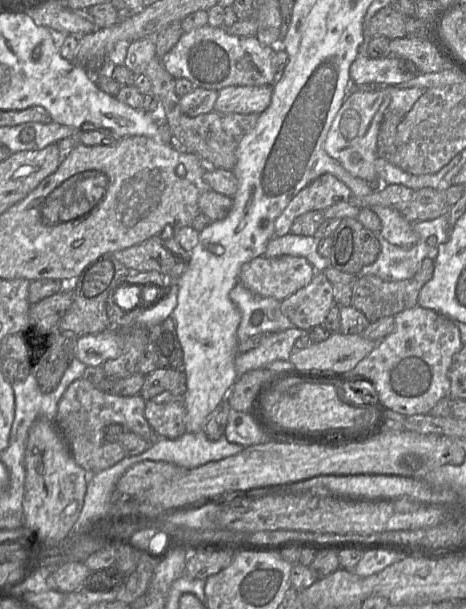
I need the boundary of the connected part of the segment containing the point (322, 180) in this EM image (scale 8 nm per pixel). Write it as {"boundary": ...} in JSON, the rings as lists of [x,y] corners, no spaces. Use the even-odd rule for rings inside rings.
{"boundary":[[[326,173],[303,188],[275,221],[275,236],[291,232],[294,220],[313,210],[324,210],[338,202],[350,201],[350,188],[334,175]]]}

